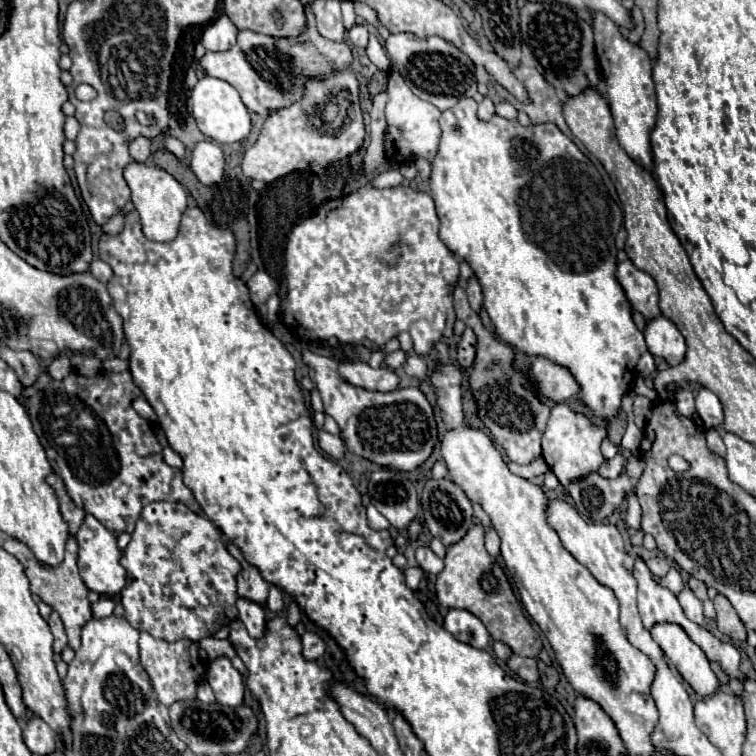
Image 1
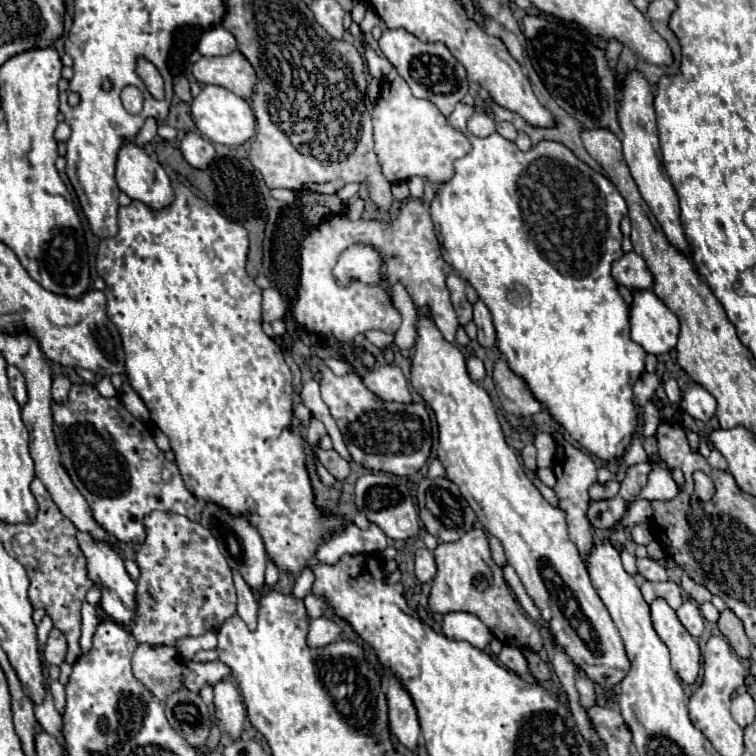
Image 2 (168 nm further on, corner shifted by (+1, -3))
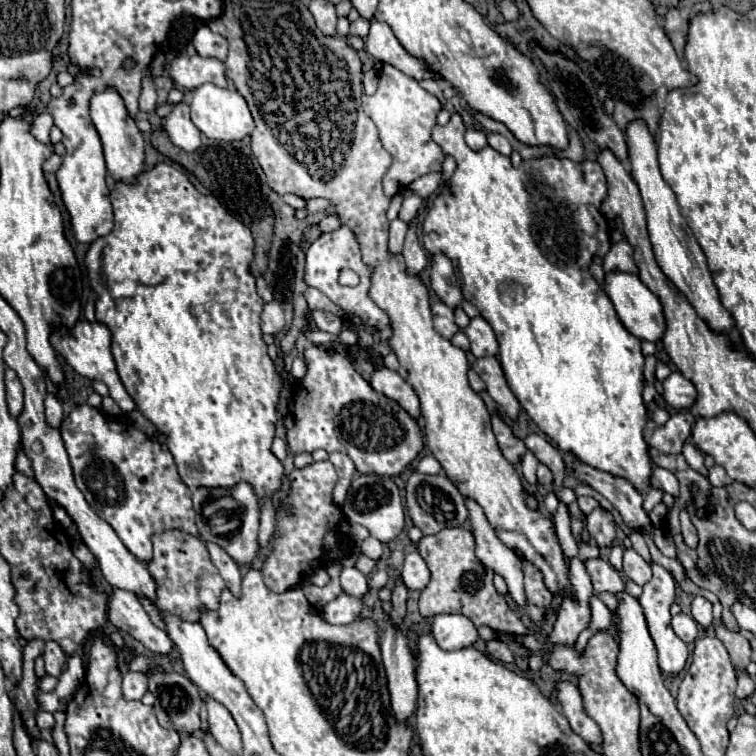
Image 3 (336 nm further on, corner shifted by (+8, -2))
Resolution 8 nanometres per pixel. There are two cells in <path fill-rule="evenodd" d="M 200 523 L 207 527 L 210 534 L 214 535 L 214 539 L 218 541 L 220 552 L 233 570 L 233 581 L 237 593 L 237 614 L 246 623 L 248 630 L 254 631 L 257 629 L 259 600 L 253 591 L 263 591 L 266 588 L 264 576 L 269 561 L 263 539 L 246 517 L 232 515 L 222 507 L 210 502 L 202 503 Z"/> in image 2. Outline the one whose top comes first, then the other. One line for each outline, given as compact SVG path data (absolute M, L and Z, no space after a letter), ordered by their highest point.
M207 502L202 503L200 523L207 527L210 534L214 535L214 539L218 541L220 552L226 558L226 562L233 571L243 577L247 587L250 587L252 592L263 591L266 588L264 576L269 559L261 535L258 534L254 526L250 525L248 519L243 516L232 515L223 510L222 507Z
M233 571L233 581L237 593L237 614L246 623L248 630L254 631L257 629L259 600L236 571Z

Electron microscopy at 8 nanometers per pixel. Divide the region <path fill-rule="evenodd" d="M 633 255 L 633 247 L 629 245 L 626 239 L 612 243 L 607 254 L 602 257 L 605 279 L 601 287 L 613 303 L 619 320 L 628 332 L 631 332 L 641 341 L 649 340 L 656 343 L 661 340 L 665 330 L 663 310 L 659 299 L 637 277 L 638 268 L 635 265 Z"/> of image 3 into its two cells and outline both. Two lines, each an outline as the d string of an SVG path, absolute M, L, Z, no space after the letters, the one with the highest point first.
M627 240L612 243L611 248L602 257L603 271L606 272L627 272L628 274L638 273L637 265L633 258L634 250Z
M606 272L603 285L601 285L603 292L609 297L613 303L615 312L619 316L619 320L623 326L631 332L633 336L639 340L646 340L656 343L660 341L664 330L665 322L663 310L659 299L655 294L643 285L636 274L628 274L627 272Z

